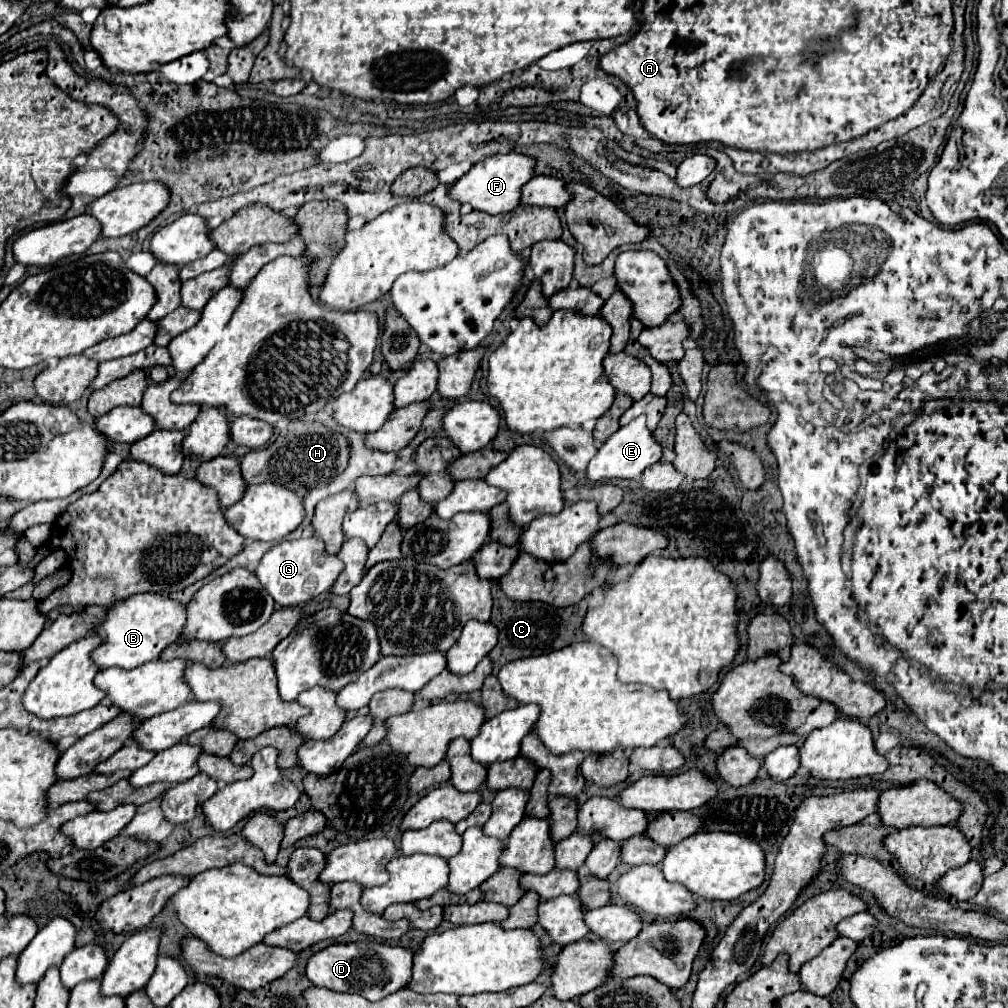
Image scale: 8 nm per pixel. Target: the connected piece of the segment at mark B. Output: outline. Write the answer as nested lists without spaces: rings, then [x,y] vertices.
[[[134,594],[132,598],[120,600],[108,612],[106,622],[96,630],[104,638],[104,644],[92,652],[92,660],[100,668],[136,668],[150,660],[156,660],[164,648],[180,638],[186,622],[186,604],[166,598],[162,594]]]

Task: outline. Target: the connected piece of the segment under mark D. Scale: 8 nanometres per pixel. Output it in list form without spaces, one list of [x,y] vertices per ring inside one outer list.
[[[374,940],[332,944],[316,952],[308,960],[306,976],[314,982],[314,986],[336,990],[336,992],[360,994],[366,1000],[376,1002],[408,986],[408,978],[412,978],[412,956],[414,956],[414,950],[410,948],[388,946]]]

